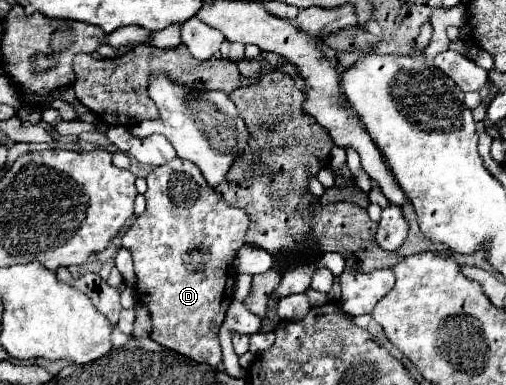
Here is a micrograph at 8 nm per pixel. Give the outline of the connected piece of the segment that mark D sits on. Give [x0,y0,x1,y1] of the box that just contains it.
[122,158,248,366]

